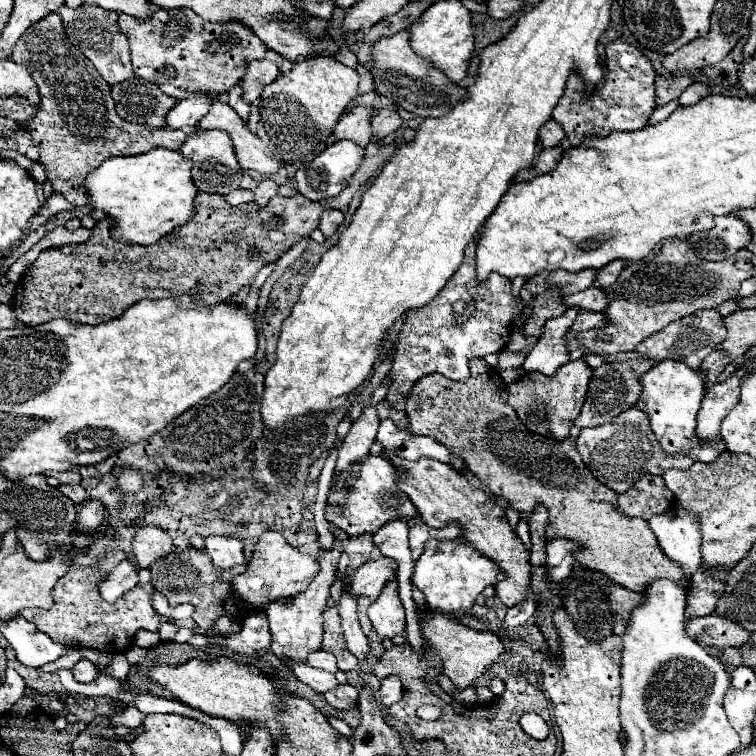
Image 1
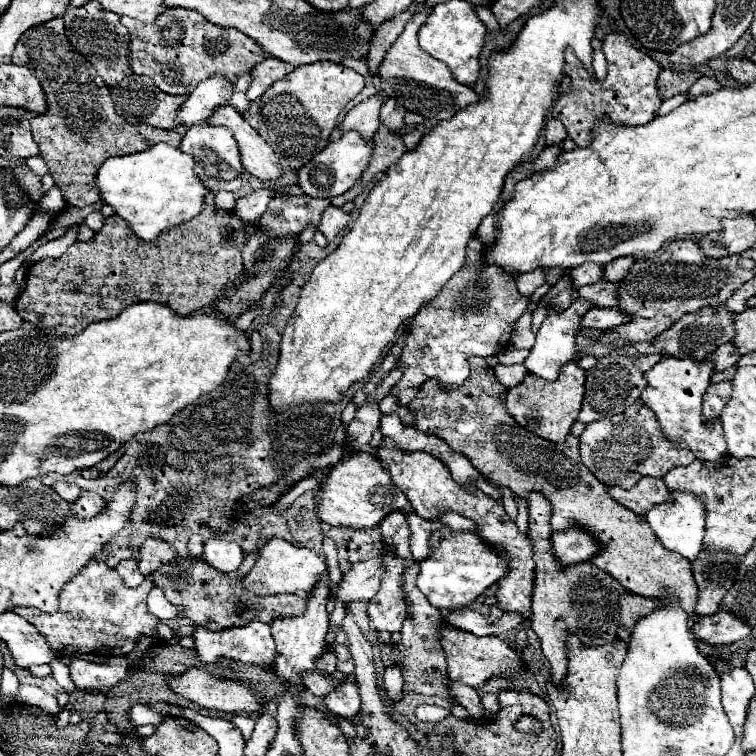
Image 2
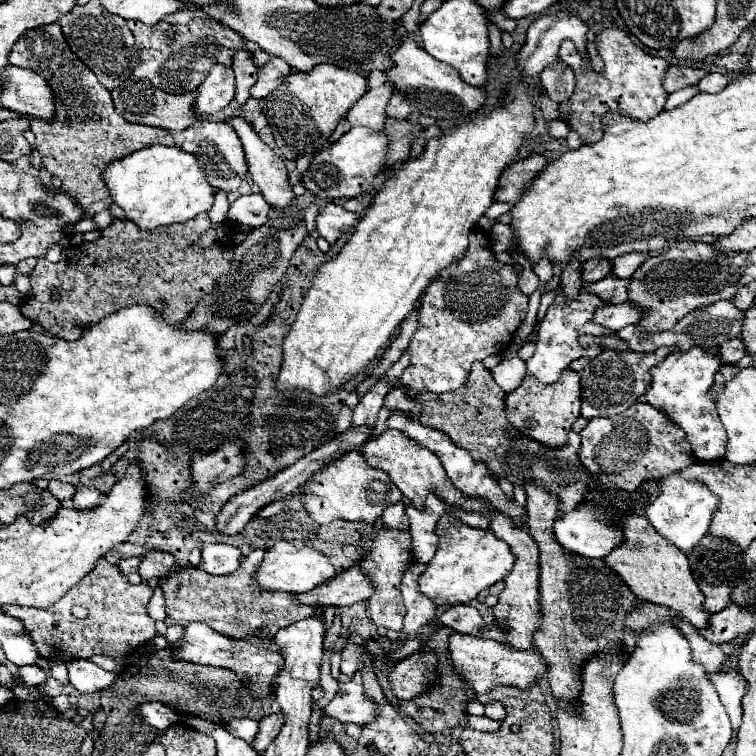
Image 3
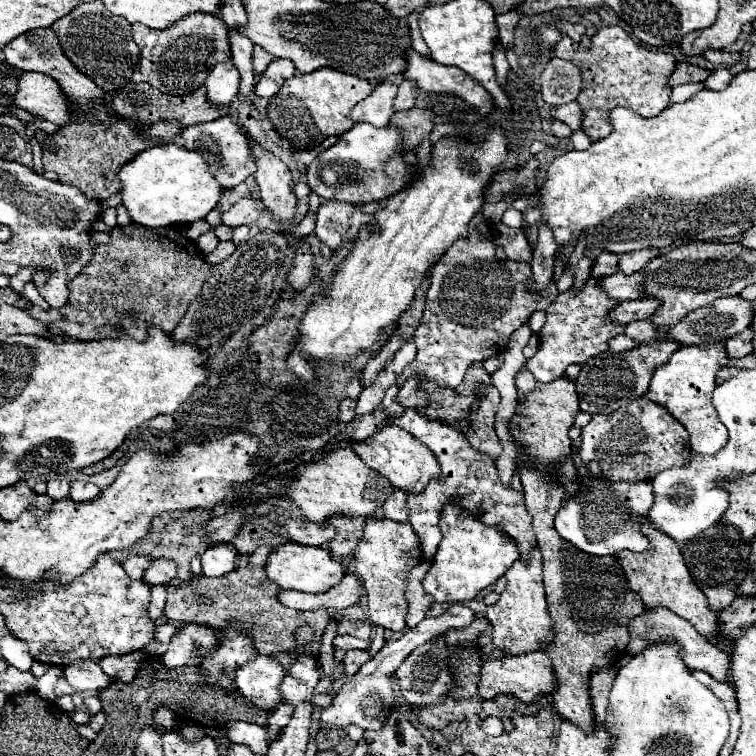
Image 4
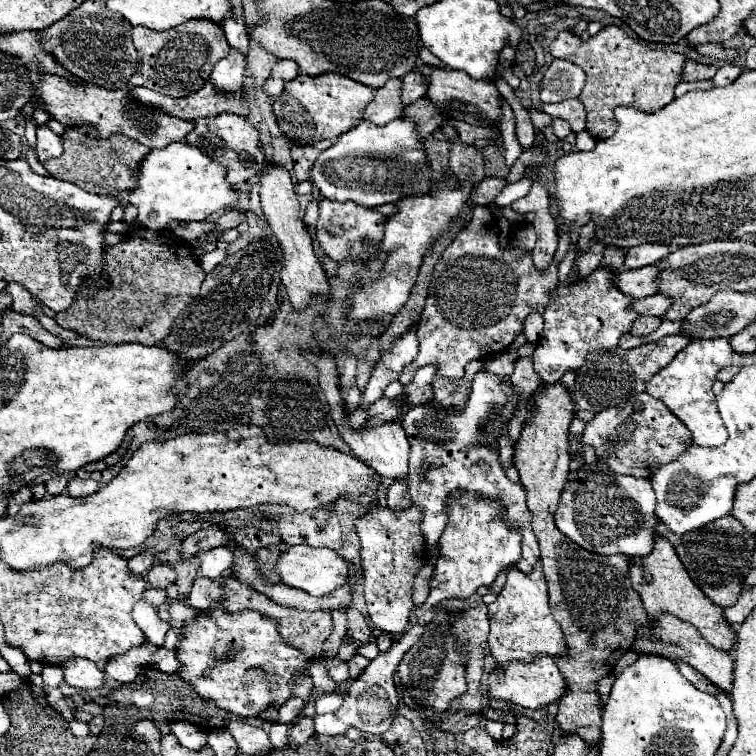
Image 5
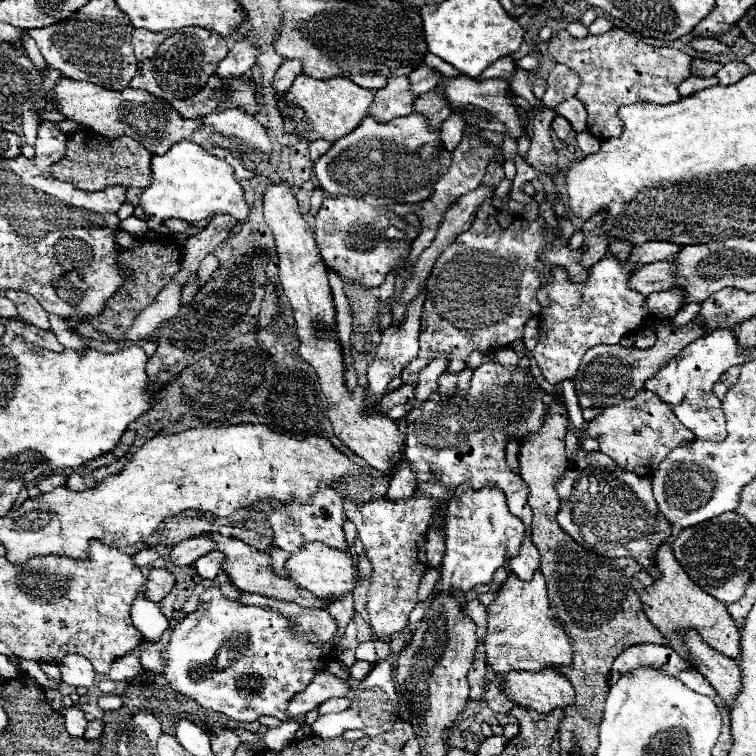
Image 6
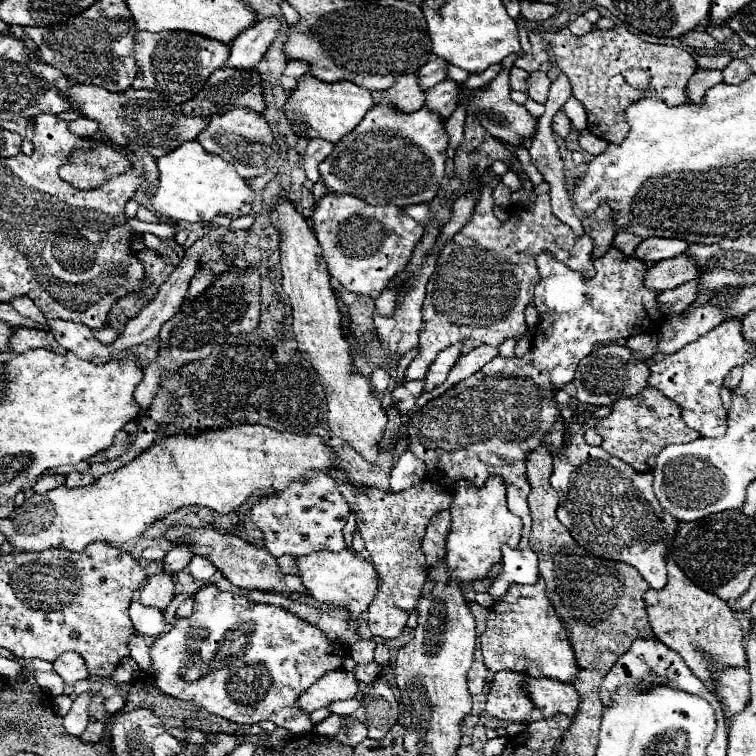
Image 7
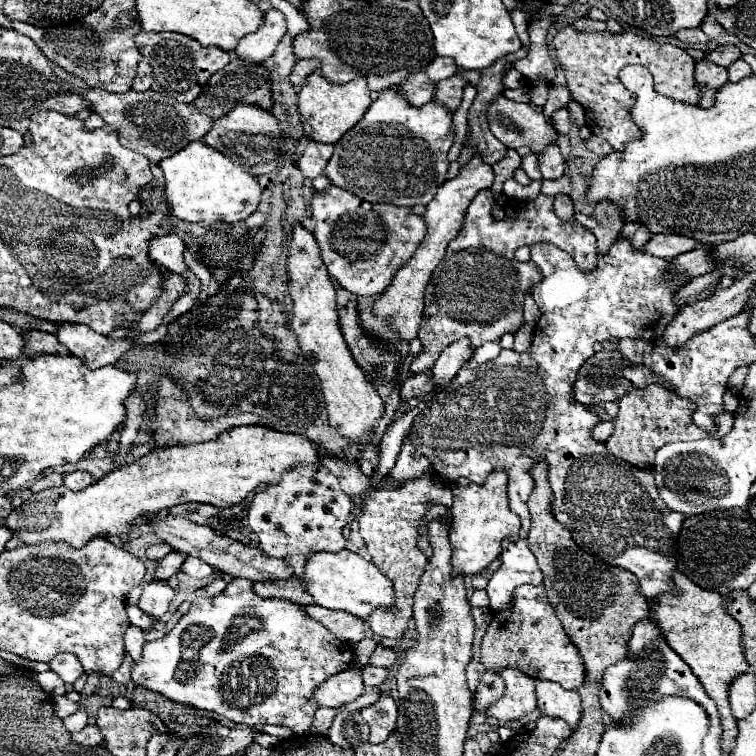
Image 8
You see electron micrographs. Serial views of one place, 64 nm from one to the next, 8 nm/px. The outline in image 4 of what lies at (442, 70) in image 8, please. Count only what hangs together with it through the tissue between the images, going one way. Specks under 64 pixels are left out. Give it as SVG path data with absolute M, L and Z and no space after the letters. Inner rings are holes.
M402 80L398 86L398 96L396 96L396 110L408 110L414 106L416 100L416 84L412 80Z

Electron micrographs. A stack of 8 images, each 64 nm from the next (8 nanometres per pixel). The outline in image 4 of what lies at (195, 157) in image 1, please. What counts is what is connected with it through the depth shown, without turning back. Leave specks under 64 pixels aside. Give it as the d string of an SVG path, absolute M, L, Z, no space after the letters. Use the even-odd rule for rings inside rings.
M222 116L212 122L200 122L200 124L188 126L182 138L184 138L184 148L198 150L204 156L204 160L210 164L212 172L216 172L216 178L220 180L224 188L234 188L256 172L256 154L250 150L246 128L230 116Z

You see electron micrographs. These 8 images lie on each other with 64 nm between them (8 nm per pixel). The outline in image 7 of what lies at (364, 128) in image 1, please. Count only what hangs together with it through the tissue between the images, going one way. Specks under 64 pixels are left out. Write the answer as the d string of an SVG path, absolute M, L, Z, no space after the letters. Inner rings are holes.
M408 74L408 76L400 76L400 80L396 80L396 84L382 92L382 98L378 102L384 104L392 104L396 108L400 108L402 112L414 112L420 106L424 106L424 88L418 84L418 76L416 74Z

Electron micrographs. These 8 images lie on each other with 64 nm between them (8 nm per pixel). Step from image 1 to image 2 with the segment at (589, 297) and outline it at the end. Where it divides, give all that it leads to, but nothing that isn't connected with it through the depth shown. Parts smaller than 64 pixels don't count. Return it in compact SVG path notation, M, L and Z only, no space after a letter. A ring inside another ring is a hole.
M600 280L590 286L578 288L576 298L586 298L586 300L592 300L596 306L610 308L610 306L616 306L616 302L618 302L618 288L620 288L618 282Z

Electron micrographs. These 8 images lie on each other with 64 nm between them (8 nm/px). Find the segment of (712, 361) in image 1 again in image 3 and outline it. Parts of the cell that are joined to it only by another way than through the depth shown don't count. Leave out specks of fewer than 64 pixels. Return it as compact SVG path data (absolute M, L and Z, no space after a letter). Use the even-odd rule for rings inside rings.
M732 338L720 346L720 356L724 364L736 364L744 354L746 354L746 348L744 348L742 338Z

